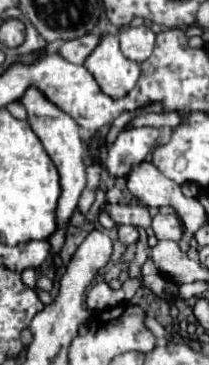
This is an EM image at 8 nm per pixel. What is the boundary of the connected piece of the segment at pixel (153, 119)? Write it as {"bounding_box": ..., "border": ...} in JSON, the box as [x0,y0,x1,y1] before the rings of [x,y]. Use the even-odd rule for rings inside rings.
{"bounding_box":[125,113,181,129],"border":[[[145,113],[145,115],[139,115],[137,119],[131,119],[127,123],[125,129],[129,127],[177,127],[181,121],[181,115],[179,113]]]}

